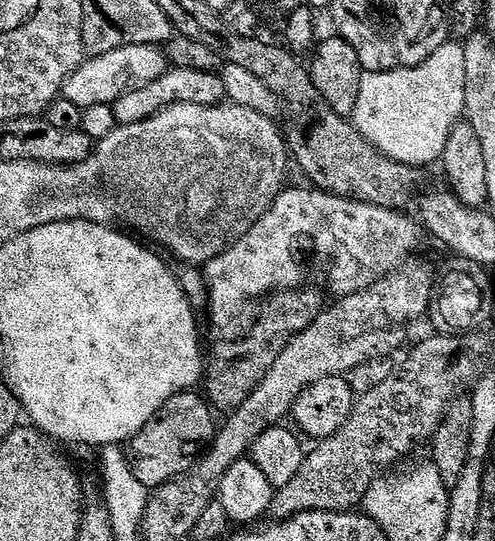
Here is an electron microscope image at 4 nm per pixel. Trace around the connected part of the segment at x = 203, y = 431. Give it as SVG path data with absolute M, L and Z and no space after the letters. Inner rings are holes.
M179 392L176 400L168 399L166 402L168 408L165 408L164 414L158 414L160 420L151 418L139 434L129 439L128 449L125 451L131 472L147 488L162 485L185 470L203 453L204 447L216 433L216 423L214 424L212 416L214 414L205 397L197 398L194 392Z

